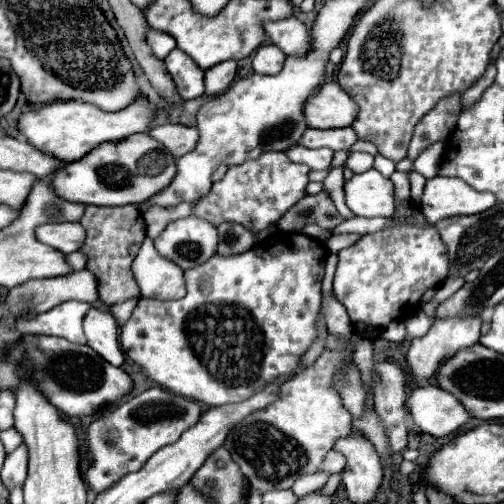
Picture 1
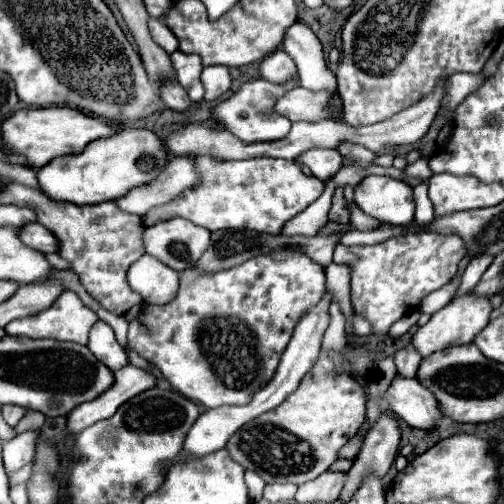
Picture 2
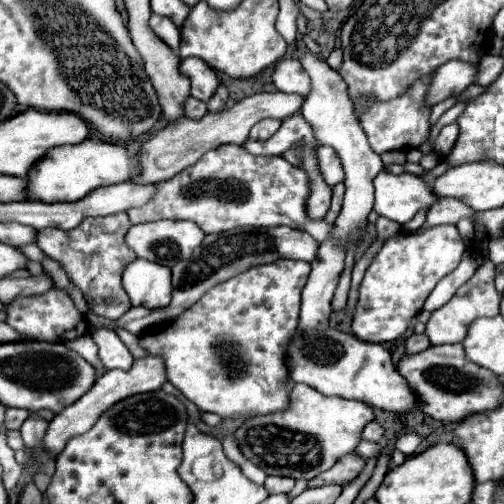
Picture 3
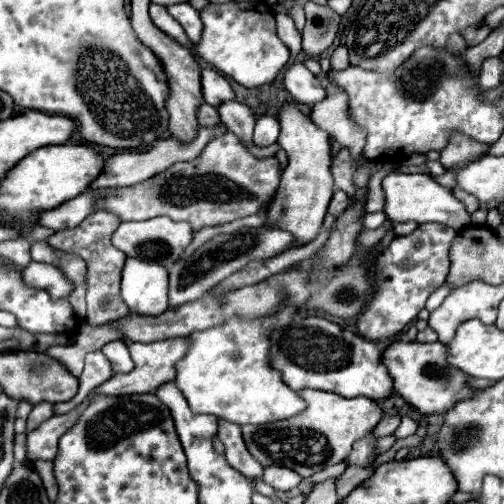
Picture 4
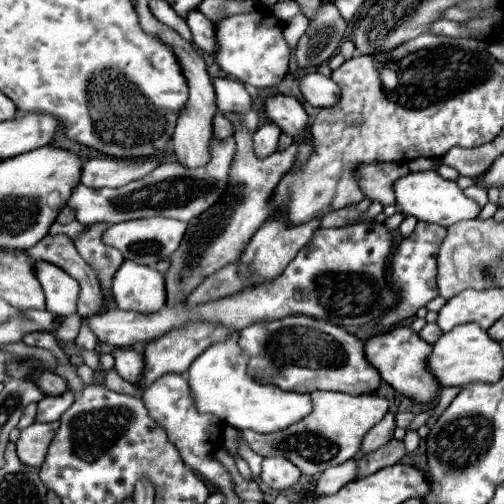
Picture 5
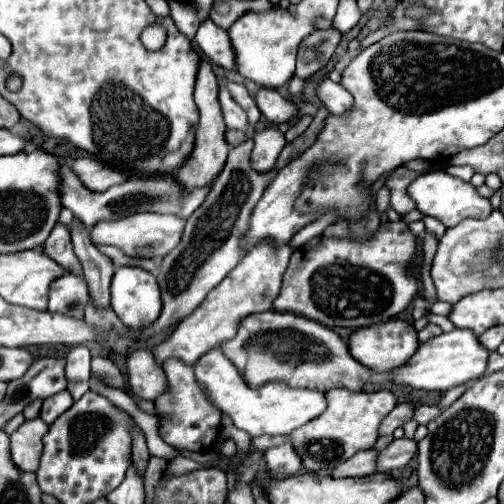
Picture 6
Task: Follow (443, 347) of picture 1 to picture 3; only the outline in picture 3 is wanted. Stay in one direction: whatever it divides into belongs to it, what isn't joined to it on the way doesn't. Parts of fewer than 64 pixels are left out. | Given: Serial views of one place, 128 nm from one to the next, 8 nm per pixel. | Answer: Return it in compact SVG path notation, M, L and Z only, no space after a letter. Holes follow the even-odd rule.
M486 262L484 266L480 266L476 270L476 274L458 288L458 292L452 296L452 300L448 304L444 304L442 308L438 308L436 312L432 312L424 334L428 336L430 344L438 346L438 344L454 344L454 342L462 342L464 336L468 334L468 326L476 320L476 318L492 318L498 314L498 306L500 306L500 294L494 288L494 276L496 276L496 266L492 262Z

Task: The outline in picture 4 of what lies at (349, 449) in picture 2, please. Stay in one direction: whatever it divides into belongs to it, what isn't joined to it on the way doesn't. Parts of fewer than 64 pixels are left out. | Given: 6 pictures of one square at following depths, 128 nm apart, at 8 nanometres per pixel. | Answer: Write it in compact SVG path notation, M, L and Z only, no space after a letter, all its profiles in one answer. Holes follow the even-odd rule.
M382 418L380 424L372 430L372 434L376 438L382 438L382 436L388 436L388 434L394 434L394 430L398 428L400 424L400 418Z

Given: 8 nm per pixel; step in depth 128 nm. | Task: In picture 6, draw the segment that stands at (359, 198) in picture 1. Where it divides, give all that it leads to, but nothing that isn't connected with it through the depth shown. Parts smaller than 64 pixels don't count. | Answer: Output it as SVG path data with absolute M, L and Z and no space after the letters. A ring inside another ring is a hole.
M432 170L432 172L420 174L408 186L408 196L414 200L418 212L440 220L446 228L456 226L464 218L484 218L484 216L490 216L490 212L492 212L490 200L482 198L470 182L462 182L460 178L454 178L454 176L446 174L444 170Z

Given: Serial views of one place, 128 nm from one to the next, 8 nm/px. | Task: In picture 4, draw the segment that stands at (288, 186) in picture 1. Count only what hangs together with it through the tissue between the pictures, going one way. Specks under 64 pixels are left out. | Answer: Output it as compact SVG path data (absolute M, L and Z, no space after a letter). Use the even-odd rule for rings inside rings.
M228 132L212 140L196 160L178 162L142 184L116 188L114 196L98 202L98 210L118 214L122 222L168 216L172 220L186 220L194 230L202 230L206 226L230 224L268 208L276 196L280 176L282 168L276 156L256 158L232 132Z

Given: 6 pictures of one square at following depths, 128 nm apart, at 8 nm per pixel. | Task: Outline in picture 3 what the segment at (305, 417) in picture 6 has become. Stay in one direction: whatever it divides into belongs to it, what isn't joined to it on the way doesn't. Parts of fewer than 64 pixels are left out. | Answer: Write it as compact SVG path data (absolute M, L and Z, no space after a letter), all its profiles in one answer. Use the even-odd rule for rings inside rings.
M276 260L272 264L248 268L224 284L210 288L188 312L178 320L154 326L138 336L140 348L152 356L164 358L166 376L190 402L202 412L214 412L220 418L236 416L262 416L288 408L288 370L284 364L286 346L290 344L300 310L300 292L308 280L310 264L300 260Z

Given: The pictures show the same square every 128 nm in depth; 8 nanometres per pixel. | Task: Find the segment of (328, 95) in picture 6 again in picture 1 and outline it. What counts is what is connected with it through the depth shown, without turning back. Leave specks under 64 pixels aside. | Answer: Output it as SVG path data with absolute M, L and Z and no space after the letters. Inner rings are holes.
M262 44L256 50L256 56L252 60L252 68L256 74L276 74L282 70L286 60L286 54L276 48L276 44Z

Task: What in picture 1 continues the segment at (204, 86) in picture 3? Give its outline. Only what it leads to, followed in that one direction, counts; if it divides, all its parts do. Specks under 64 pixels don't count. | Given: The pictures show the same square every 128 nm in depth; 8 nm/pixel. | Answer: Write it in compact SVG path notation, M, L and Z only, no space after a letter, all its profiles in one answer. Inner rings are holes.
M174 48L166 58L164 58L166 70L176 84L178 94L184 100L192 100L204 94L204 70L196 68L194 60L184 54L182 50Z

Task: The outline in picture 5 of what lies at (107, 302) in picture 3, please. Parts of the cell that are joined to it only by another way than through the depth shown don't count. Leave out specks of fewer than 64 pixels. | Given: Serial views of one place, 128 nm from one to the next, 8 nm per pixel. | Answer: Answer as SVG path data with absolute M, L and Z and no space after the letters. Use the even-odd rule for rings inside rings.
M92 224L92 228L84 226L82 234L78 238L74 238L74 246L78 248L80 256L96 270L108 304L114 304L114 296L110 292L112 278L114 278L114 272L124 262L124 256L116 248L106 246L102 242L104 228L108 228L108 224ZM82 322L80 334L78 334L78 338L76 338L76 344L82 346L82 348L86 348L86 350L94 350L94 348L96 348L98 340L96 340L94 332L88 328L88 322Z

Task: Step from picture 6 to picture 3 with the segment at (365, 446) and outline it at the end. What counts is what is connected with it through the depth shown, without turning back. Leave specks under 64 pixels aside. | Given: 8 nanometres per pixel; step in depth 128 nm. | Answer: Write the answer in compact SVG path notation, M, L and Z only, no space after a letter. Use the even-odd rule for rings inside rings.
M294 384L288 410L254 416L246 420L234 436L242 454L268 476L310 480L332 468L340 456L354 452L360 442L360 432L370 420L374 420L374 412L364 402L324 396L308 384Z

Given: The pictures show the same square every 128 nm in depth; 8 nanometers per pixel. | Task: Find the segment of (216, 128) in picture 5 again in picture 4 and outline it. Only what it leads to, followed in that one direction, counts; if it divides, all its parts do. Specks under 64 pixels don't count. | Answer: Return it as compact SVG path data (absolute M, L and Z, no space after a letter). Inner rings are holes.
M202 102L200 108L198 108L198 124L200 124L200 126L214 126L214 124L218 124L218 122L220 122L220 118L218 118L216 108Z

